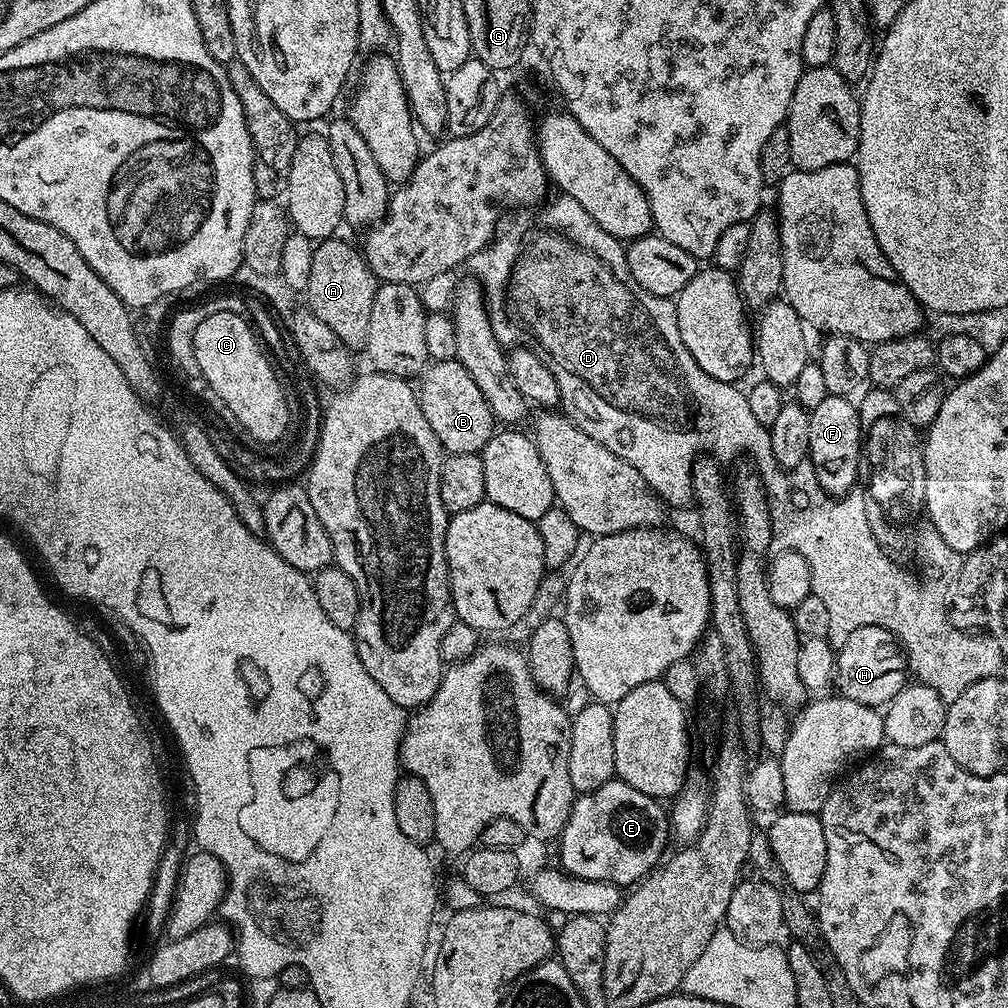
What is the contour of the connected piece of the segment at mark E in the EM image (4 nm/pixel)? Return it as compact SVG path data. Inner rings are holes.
M614 778L598 786L598 790L573 799L572 813L558 837L558 864L569 876L632 886L661 863L668 840L670 816L665 805L653 796L642 794L642 790L634 790L634 786Z

